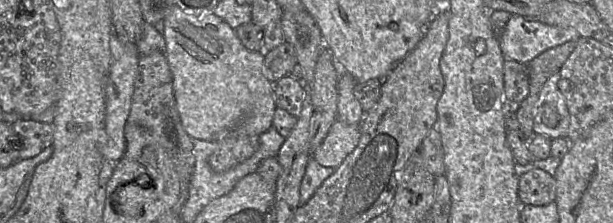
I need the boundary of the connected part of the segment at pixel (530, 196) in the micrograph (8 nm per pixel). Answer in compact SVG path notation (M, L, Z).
M528 167L519 170L518 197L521 204L543 206L556 199L556 180L545 170Z

